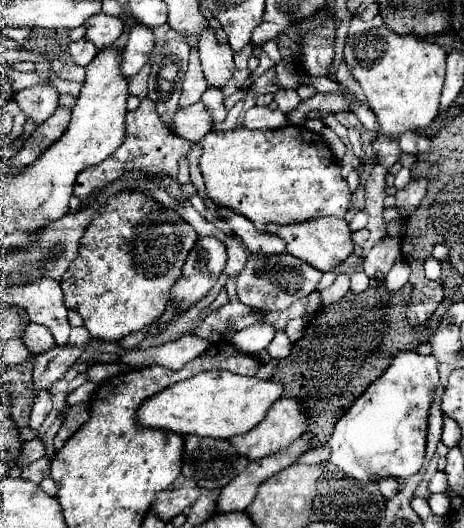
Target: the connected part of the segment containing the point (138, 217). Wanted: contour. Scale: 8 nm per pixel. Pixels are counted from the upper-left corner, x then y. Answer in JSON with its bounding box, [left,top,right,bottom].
[61,192,197,342]

